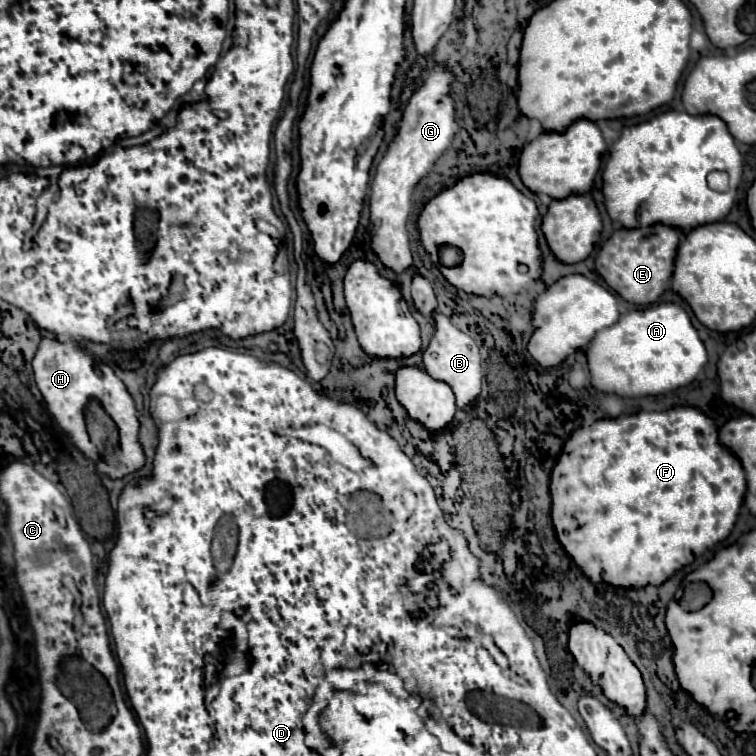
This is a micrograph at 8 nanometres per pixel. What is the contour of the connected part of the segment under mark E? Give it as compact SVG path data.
M656 224L648 228L634 228L634 230L616 230L612 238L600 248L596 256L596 272L604 278L604 282L618 292L630 304L654 304L660 294L666 290L674 258L678 250L678 234L674 228Z

